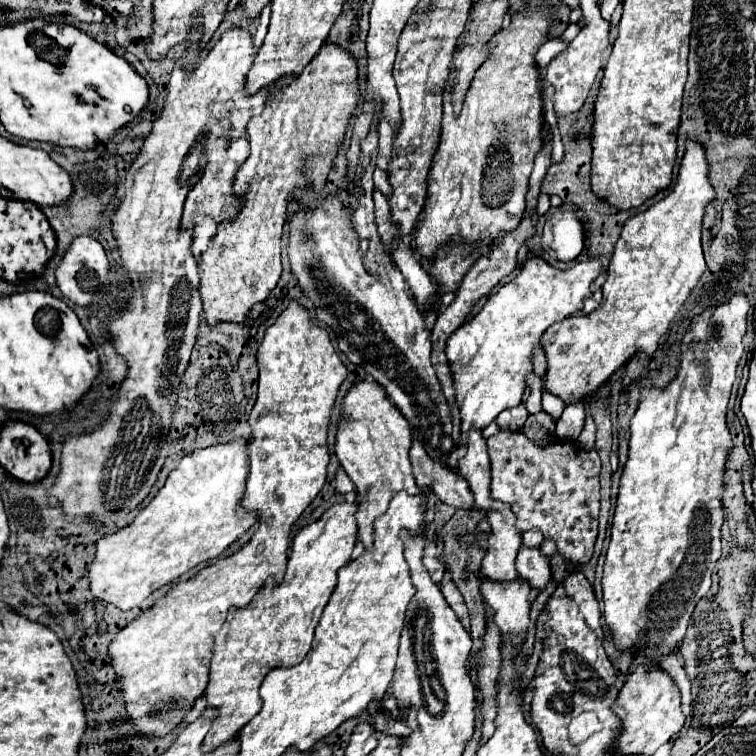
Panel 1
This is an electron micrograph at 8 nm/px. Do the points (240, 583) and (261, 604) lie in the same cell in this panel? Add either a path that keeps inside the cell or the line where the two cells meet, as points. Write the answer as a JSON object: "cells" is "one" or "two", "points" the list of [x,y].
{"cells":"two","points":[[230,610],[231,608],[244,608],[246,605],[249,605],[249,602],[252,601],[269,578],[274,578],[275,582],[280,582],[285,572]]}

